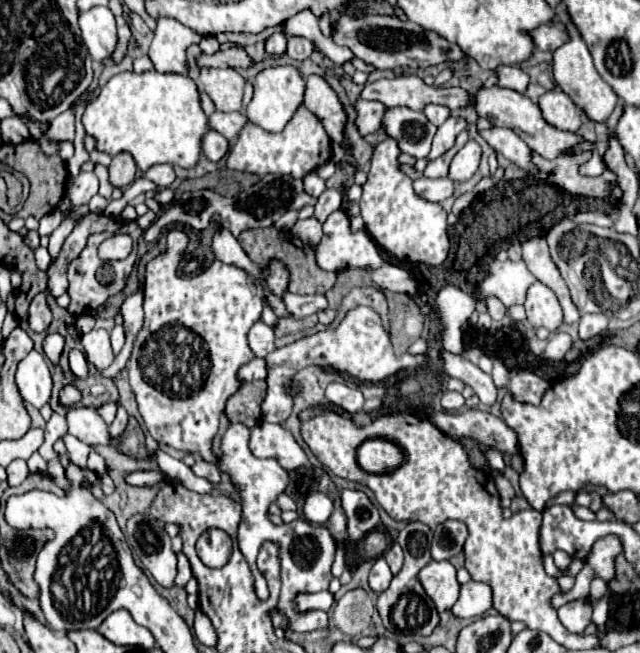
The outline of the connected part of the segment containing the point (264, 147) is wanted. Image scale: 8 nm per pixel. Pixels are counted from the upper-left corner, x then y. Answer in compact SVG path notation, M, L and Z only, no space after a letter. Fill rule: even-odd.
M301 104L293 114L293 118L289 120L289 124L283 128L283 132L273 134L249 122L239 132L237 142L231 146L231 152L227 154L227 168L251 172L257 176L287 174L303 180L307 174L311 174L313 170L317 170L321 164L329 160L331 160L331 138L325 132L323 122Z

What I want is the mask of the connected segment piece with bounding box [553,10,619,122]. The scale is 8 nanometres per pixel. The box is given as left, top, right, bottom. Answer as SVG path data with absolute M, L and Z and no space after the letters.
M559 10L553 16L553 20L563 20L567 24L567 28L571 28L571 40L567 44L563 44L563 48L557 48L553 52L553 74L555 74L557 86L575 100L575 104L587 114L587 118L591 122L607 122L607 118L611 116L611 112L613 112L613 108L615 108L615 104L619 100L617 94L613 92L613 88L595 70L593 58L591 58L587 46L583 44L583 38L579 36L577 28L571 24L567 12Z

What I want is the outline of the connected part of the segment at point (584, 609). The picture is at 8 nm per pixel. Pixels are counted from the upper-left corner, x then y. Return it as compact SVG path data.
M583 600L567 602L559 608L559 620L569 632L583 634L583 630L591 624L591 604Z

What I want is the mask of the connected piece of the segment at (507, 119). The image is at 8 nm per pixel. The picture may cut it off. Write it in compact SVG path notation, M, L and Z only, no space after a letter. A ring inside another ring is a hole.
M481 88L475 94L475 110L479 116L487 118L491 124L495 126L505 126L511 128L531 150L535 150L537 154L541 154L543 158L557 158L559 154L567 154L573 152L573 148L577 144L583 144L585 138L581 138L579 134L573 132L563 132L551 124L547 124L541 116L541 110L537 104L533 104L527 96L519 96L517 92L505 90L505 88Z

